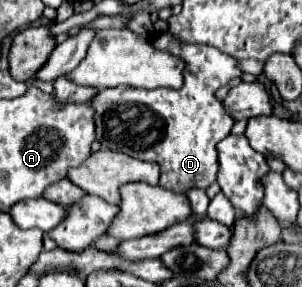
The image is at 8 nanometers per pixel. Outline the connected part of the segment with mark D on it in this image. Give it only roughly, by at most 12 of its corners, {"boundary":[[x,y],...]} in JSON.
{"boundary":[[154,34],[184,86],[102,88],[102,148],[160,164],[176,194],[216,182],[234,120],[214,92],[242,76],[212,46]]}

